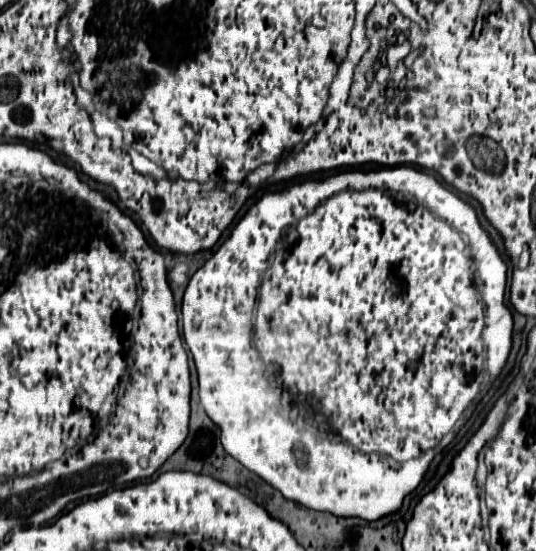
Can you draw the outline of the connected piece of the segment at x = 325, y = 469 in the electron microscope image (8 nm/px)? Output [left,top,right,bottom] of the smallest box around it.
[181,164,513,522]

